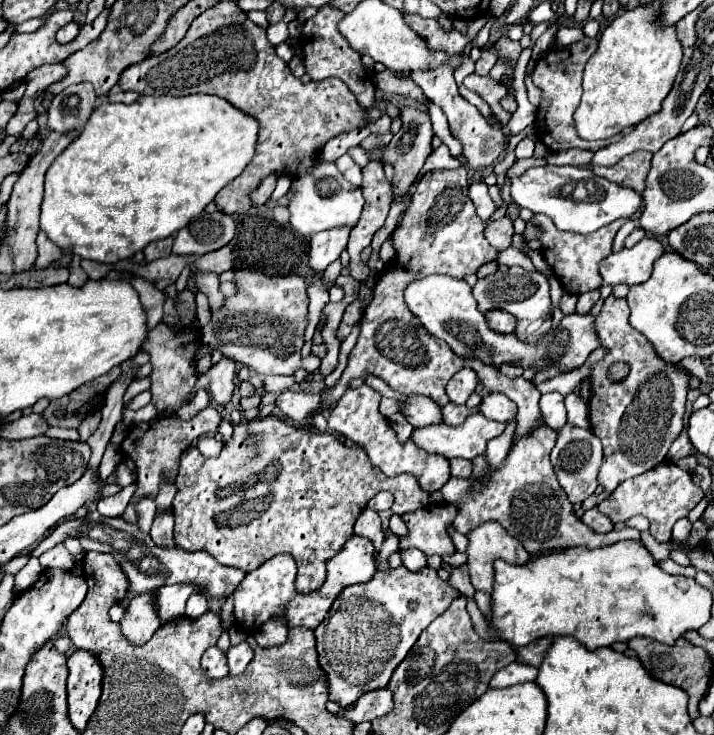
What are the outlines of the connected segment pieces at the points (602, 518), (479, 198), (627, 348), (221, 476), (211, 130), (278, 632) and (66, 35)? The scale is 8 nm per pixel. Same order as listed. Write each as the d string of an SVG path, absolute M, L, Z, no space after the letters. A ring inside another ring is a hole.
M596 507L594 509L588 509L584 515L582 515L582 521L590 527L590 529L594 529L596 533L610 533L612 531L612 521L606 517L606 515L602 515Z
M472 183L470 185L470 199L476 205L476 213L482 221L488 221L492 217L492 213L496 211L496 205L488 193L488 185L486 183Z
M610 295L604 301L602 311L596 317L596 333L602 341L602 347L606 347L610 353L604 357L604 361L600 361L592 369L592 375L590 375L592 397L588 401L588 409L590 409L592 433L602 441L602 447L604 447L604 461L602 461L602 467L598 473L598 483L608 493L612 493L626 479L638 477L644 471L650 471L658 463L662 463L670 445L674 443L674 439L680 435L680 431L684 427L682 417L684 417L684 403L686 403L686 391L688 391L688 375L680 373L674 365L662 361L656 355L656 351L652 351L652 343L648 343L648 339L644 339L644 335L640 335L628 323L628 317L630 317L630 309L628 309L626 299L618 299L614 295ZM616 361L624 361L630 365L630 373L622 381L608 379L608 369Z
M264 417L264 419L254 419L250 423L238 423L234 425L234 435L228 443L224 443L224 449L218 457L214 459L206 459L196 447L190 447L182 461L180 461L180 471L178 471L178 491L176 491L176 497L174 497L174 519L176 519L176 525L174 525L174 539L176 539L176 545L180 549L186 549L186 551L206 551L210 553L218 563L222 565L228 565L228 567L238 567L242 571L254 571L256 567L260 567L262 563L266 563L268 559L272 559L274 555L278 553L288 553L294 557L296 565L298 565L298 575L300 575L300 593L308 593L308 591L314 591L316 587L320 587L326 579L326 565L328 561L342 551L344 543L352 537L352 529L354 529L354 523L358 519L358 515L366 509L366 503L380 491L390 491L394 497L396 497L396 515L404 515L404 513L412 513L420 507L426 507L430 503L430 493L426 493L418 483L416 483L416 477L414 475L398 475L394 479L388 479L382 475L382 471L378 467L372 467L368 455L364 449L360 447L354 447L354 445L344 445L340 443L334 435L330 433L318 433L318 431L308 431L308 429L302 429L302 427L294 427L294 425L288 425L286 421L278 419L278 417Z
M186 95L186 97L138 97L138 101L126 105L126 103L102 103L88 121L88 127L84 129L84 135L80 139L74 139L50 165L46 173L46 185L44 185L44 201L42 201L42 213L40 213L40 227L46 231L46 235L66 251L72 251L74 255L80 255L82 259L98 261L98 263L118 263L122 259L130 259L134 253L142 251L148 243L166 239L174 235L178 229L182 229L192 217L200 215L204 207L216 197L216 193L226 185L232 183L252 161L254 157L254 145L258 141L260 123L252 115L246 115L244 111L236 109L232 103L214 97L214 95Z
M272 619L272 623L264 623L264 627L260 627L260 631L256 633L256 641L260 647L270 649L284 645L286 635L288 635L288 627L284 627L284 619Z
M68 23L68 25L64 25L58 33L56 33L56 41L58 43L68 43L68 41L72 41L76 35L78 35L78 29L80 29L80 25L78 23Z

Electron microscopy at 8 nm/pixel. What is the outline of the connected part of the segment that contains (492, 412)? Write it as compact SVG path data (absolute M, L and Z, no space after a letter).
M490 393L482 399L480 413L494 421L510 421L516 417L516 403L512 403L506 395Z

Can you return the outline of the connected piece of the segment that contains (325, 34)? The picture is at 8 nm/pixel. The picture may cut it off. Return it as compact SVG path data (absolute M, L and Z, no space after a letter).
M320 7L318 13L308 19L302 27L302 49L304 49L304 67L306 67L306 75L308 77L338 77L344 83L348 83L348 87L352 89L352 93L356 95L358 103L362 107L372 107L374 103L374 85L372 79L366 77L366 69L360 63L360 53L354 51L350 47L350 43L344 39L344 35L338 31L338 23L340 19L344 19L344 11L336 11L334 7Z

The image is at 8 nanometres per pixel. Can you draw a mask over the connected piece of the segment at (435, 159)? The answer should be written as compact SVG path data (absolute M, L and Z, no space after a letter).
M441 144L435 151L433 151L430 156L427 158L424 166L420 170L416 178L416 184L408 193L408 201L406 201L406 205L410 203L412 200L412 195L416 190L420 179L428 173L428 171L432 170L443 170L443 169L458 169L462 166L462 163L457 159L450 156L450 152L448 147L445 144Z

